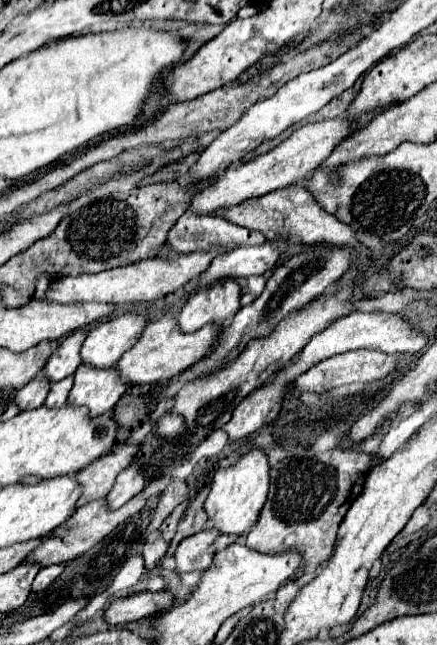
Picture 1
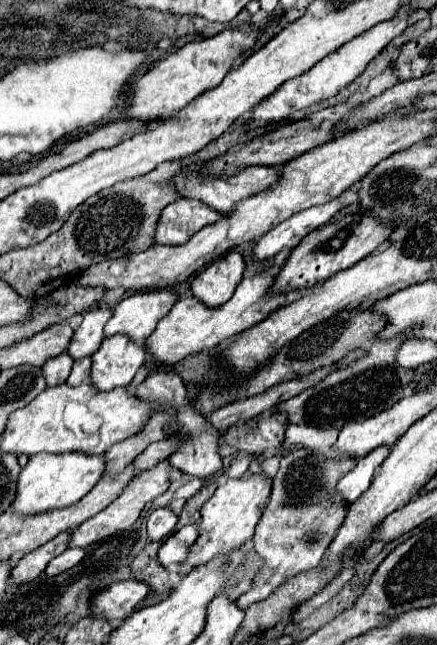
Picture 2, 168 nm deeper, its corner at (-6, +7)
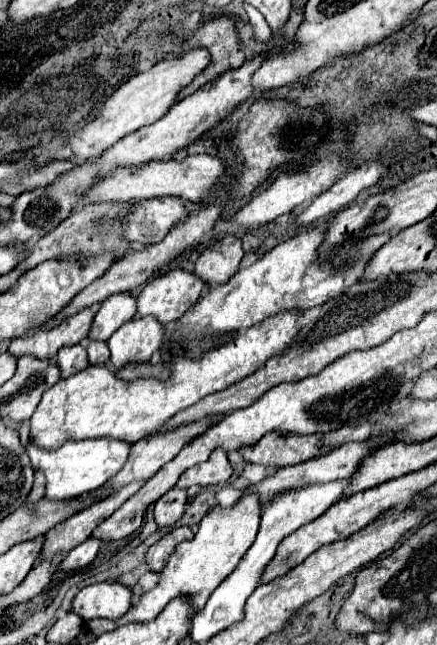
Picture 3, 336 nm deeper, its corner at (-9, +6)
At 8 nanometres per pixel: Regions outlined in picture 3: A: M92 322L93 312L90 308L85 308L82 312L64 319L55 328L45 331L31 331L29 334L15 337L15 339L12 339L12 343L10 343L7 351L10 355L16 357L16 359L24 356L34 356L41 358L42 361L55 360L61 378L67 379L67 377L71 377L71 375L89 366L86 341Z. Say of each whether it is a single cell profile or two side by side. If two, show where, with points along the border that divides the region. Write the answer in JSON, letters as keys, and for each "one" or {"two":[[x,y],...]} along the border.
{"A":{"two":[[85,342],[62,346],[57,351],[55,359]]}}

